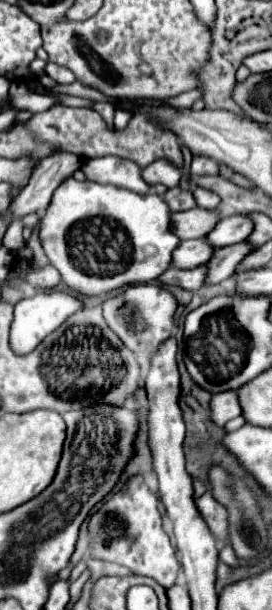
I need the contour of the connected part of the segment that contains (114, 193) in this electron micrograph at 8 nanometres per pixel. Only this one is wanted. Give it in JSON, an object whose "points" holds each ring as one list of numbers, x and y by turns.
{"points":[[72,176,54,190,52,202,40,222,38,238,66,286,82,296,100,296,122,286,156,280,170,268,172,252,180,244,180,238,172,232,170,208,156,192,150,190,148,194,136,194,116,186,78,182]]}

